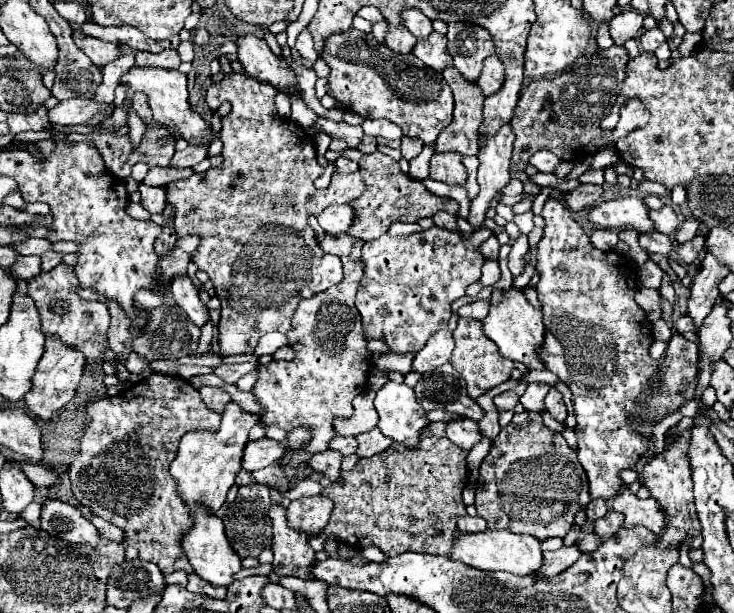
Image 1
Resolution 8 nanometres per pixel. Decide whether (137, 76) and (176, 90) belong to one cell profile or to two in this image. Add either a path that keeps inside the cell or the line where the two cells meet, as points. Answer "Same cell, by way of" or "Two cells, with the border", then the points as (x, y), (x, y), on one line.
Same cell, by way of (157, 84)

